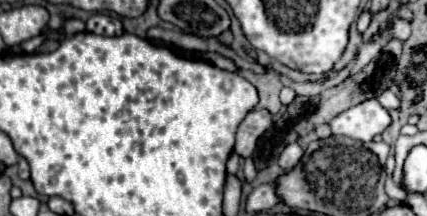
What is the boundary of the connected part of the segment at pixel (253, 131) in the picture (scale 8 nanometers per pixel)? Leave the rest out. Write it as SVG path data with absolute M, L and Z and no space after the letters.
M253 110L249 112L249 116L241 122L239 130L237 130L237 144L235 144L235 152L241 158L247 158L253 154L257 140L263 136L263 132L271 126L271 116L267 110Z

